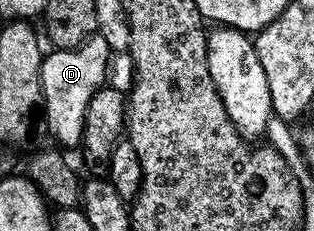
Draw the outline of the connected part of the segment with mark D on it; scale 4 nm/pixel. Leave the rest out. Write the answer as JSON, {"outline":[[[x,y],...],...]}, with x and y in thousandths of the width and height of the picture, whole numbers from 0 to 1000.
{"outline":[[[293,147],[255,182],[236,216],[159,212],[131,260],[131,416],[137,494],[156,563],[197,615],[191,628],[255,636],[277,450],[290,416],[338,368],[354,221],[322,147]]]}

